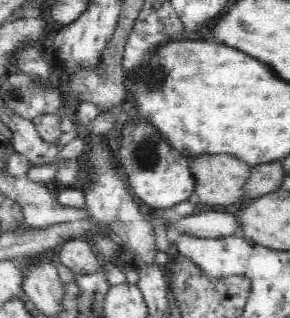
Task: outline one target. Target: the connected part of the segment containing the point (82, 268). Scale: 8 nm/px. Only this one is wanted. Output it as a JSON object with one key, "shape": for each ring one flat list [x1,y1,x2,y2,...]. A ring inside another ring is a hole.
{"shape":[[70,239,61,245,61,250,57,254,60,262,72,269,75,274,91,273,100,268,100,263,88,242,88,239]]}

